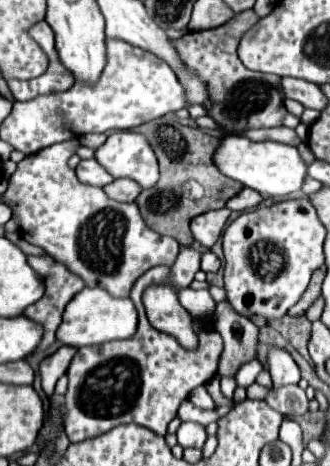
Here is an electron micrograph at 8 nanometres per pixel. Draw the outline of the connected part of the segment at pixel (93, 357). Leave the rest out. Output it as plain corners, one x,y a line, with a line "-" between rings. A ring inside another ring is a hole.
153,267
135,281
131,299
139,311
139,327
131,339
81,347
73,357
67,369
69,387
65,393
63,419
63,427
71,443
97,437
123,423
137,423
165,435
167,425
175,419
181,401
185,401
195,387
205,385
217,373
217,359
221,355
223,341
215,329
203,331
199,335
201,347
191,353
173,341
175,337
149,325
141,295
149,285
163,283
167,275
169,267

